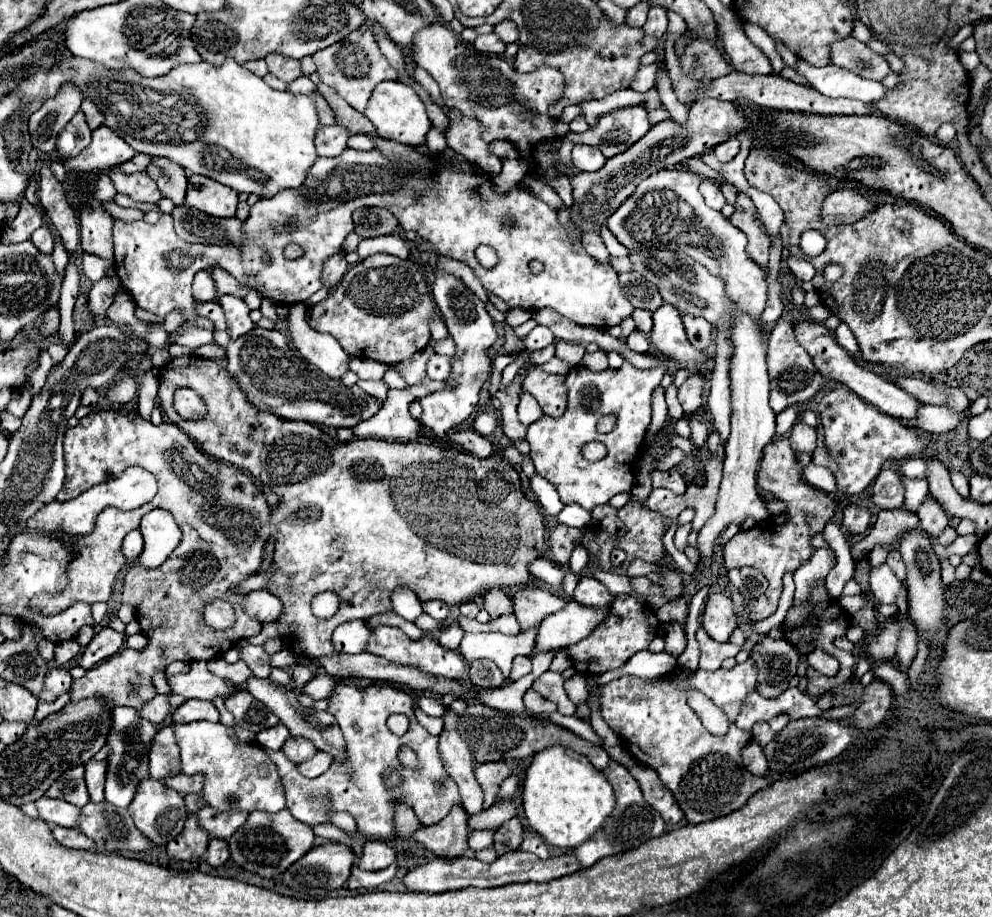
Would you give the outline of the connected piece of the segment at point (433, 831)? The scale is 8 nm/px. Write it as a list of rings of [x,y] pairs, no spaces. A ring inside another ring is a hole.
[[[454,807],[440,823],[420,827],[414,839],[424,843],[434,855],[442,859],[456,859],[468,851],[468,815],[462,807]]]

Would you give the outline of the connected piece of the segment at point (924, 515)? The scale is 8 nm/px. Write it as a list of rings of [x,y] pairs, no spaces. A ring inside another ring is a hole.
[[[928,497],[926,503],[920,505],[918,509],[918,517],[920,517],[920,527],[924,533],[928,533],[932,539],[936,539],[938,535],[942,535],[942,531],[948,527],[950,517],[946,515],[946,511],[932,499]]]

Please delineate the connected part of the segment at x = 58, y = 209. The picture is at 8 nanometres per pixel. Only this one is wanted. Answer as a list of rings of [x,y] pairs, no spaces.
[[[50,167],[40,169],[38,197],[40,197],[42,209],[58,229],[66,249],[76,251],[80,243],[78,217],[76,217],[76,211],[66,203],[66,187],[52,175]]]

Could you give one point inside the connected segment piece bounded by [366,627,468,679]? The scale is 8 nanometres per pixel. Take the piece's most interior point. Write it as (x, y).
(389, 642)

